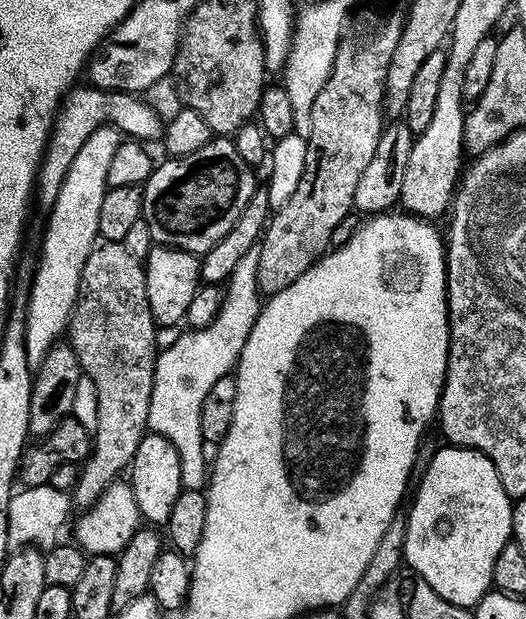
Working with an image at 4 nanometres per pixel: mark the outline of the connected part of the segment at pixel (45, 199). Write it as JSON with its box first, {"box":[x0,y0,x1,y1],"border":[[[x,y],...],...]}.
{"box":[35,86,144,210],"border":[[[85,86],[73,87],[64,97],[57,113],[52,121],[52,134],[48,138],[48,144],[44,148],[44,158],[40,162],[40,171],[36,173],[35,195],[38,204],[44,210],[51,209],[53,202],[58,198],[58,190],[62,190],[62,182],[66,178],[66,170],[70,170],[70,162],[74,162],[74,154],[82,150],[82,142],[94,134],[96,128],[108,125],[120,129],[121,133],[128,138],[136,138],[141,134],[136,123],[144,116],[144,108],[140,104],[115,104],[113,97],[102,88]]]}

